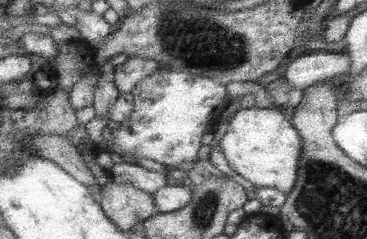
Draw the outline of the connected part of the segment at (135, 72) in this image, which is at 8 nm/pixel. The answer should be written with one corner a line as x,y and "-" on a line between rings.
129,57
125,63
115,67
114,81
119,91
132,92
142,79
158,73
158,67
160,63
154,59

